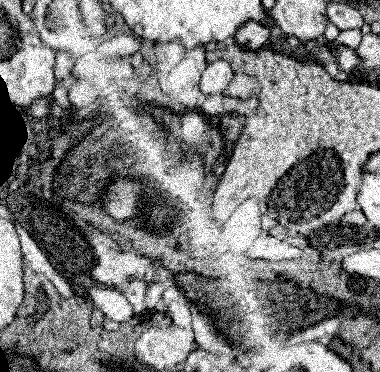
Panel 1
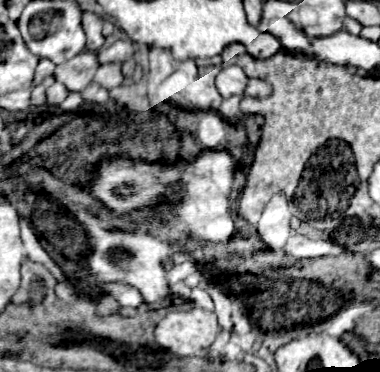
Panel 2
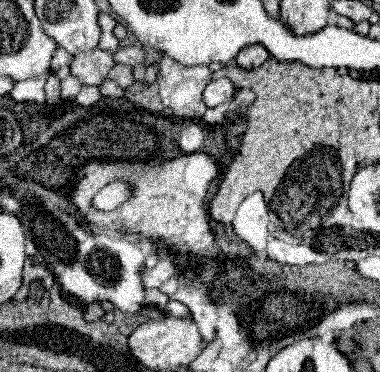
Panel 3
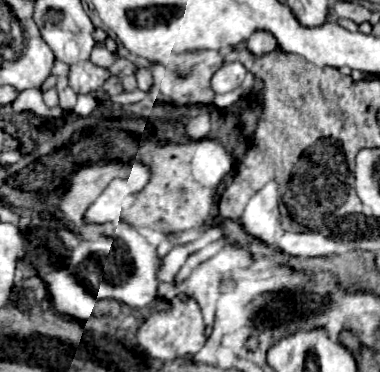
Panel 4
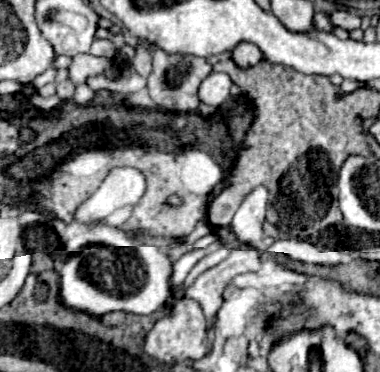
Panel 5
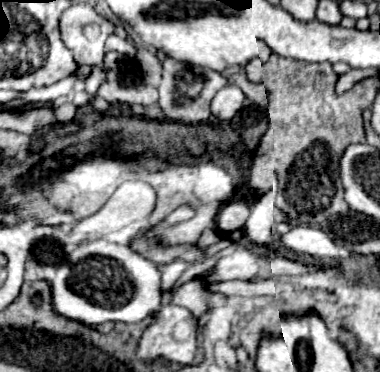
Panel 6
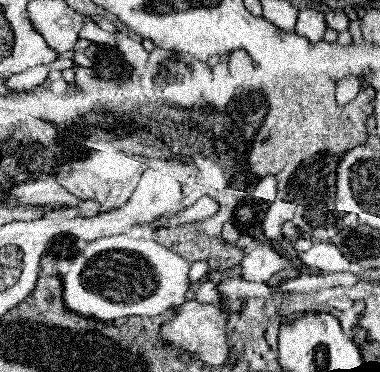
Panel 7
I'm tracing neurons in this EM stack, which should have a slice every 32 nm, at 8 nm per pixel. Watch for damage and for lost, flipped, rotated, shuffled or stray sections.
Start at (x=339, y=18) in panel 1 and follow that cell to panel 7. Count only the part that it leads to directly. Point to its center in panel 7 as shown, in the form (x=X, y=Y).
(x=338, y=20)

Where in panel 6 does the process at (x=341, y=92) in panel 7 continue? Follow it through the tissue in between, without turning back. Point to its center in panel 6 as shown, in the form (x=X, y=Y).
(x=345, y=83)

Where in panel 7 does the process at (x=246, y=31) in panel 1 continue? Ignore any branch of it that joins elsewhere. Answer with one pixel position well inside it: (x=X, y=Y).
(x=241, y=65)

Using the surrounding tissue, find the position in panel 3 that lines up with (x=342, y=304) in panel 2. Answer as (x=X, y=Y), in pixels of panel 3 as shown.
(x=330, y=311)

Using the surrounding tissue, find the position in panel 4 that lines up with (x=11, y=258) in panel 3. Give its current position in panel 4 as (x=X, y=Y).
(x=1, y=266)

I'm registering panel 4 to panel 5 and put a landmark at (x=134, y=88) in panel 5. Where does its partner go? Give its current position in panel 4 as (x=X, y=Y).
(x=136, y=99)

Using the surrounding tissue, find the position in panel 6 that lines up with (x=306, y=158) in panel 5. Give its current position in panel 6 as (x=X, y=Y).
(x=310, y=149)

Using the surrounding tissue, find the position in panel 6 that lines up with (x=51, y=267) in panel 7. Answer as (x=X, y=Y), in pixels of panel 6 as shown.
(x=37, y=272)

